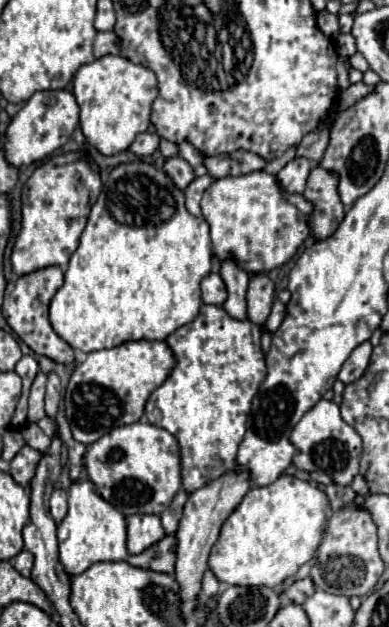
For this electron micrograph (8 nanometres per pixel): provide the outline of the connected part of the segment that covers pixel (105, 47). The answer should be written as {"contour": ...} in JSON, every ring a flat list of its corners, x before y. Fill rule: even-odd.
{"contour":[[100,31,94,39,94,57,100,59,104,55,118,55,120,53,120,39,114,31]]}

